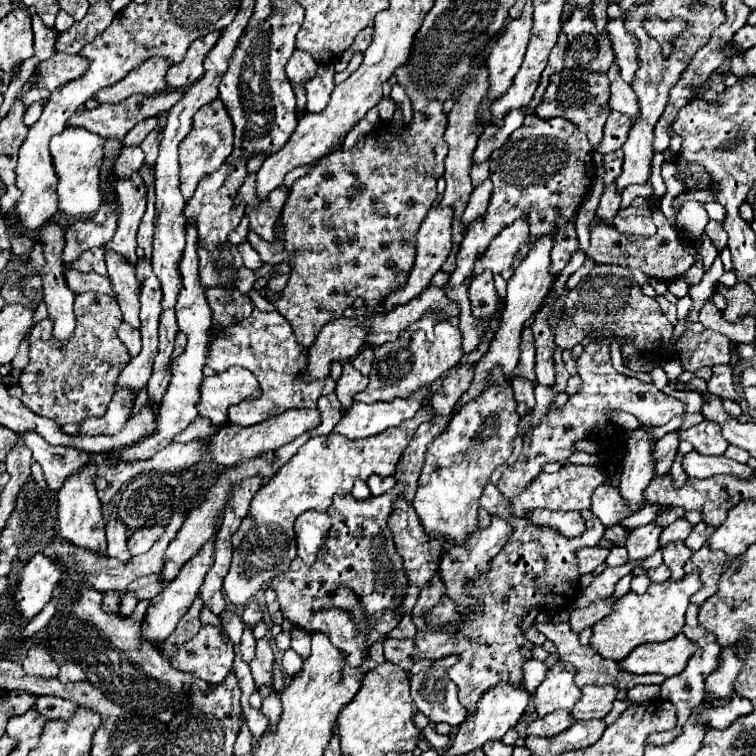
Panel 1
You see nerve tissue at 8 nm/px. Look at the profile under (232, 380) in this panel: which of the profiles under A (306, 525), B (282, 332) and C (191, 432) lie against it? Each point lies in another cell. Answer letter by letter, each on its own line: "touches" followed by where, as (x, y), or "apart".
A: apart
B: touches (243, 400)
C: touches (210, 420)

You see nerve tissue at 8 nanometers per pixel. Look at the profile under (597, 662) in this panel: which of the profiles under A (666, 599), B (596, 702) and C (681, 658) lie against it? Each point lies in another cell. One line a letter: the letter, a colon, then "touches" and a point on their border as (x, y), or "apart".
A: touches (601, 654)
B: touches (601, 685)
C: touches (639, 675)

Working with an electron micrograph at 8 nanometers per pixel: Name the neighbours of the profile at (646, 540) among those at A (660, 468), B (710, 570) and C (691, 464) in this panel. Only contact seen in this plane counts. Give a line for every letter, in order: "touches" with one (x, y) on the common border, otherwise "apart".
A: apart
B: apart
C: apart

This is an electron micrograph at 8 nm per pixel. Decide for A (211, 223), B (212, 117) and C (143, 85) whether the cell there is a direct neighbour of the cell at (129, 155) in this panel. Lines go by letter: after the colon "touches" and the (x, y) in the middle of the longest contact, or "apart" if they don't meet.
A: apart
B: apart
C: apart

